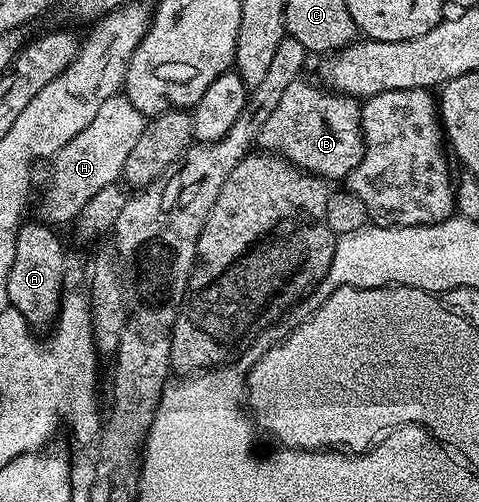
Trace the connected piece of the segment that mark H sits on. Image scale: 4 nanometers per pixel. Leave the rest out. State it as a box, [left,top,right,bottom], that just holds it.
[38,95,144,227]

